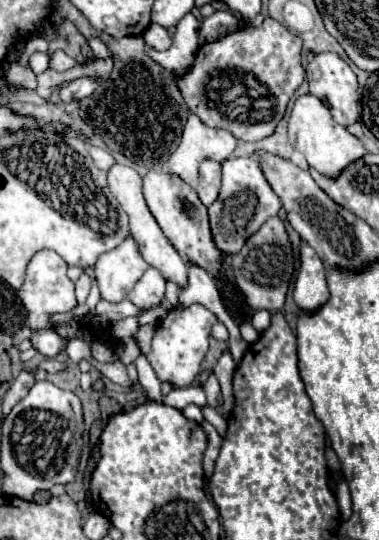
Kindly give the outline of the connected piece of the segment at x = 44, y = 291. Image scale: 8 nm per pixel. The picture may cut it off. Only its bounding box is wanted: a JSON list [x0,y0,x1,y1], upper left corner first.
[20,250,76,330]

